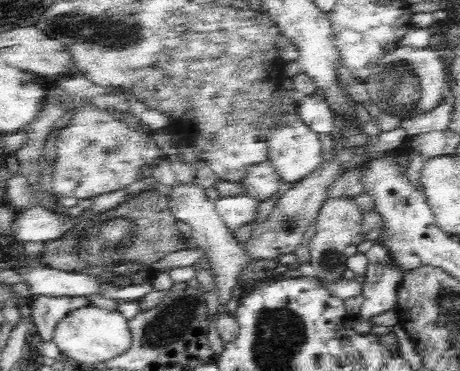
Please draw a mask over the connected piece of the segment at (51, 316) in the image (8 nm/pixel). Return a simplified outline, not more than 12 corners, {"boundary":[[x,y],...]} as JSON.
{"boundary":[[33,297],[38,339],[53,341],[59,324],[85,297]]}

